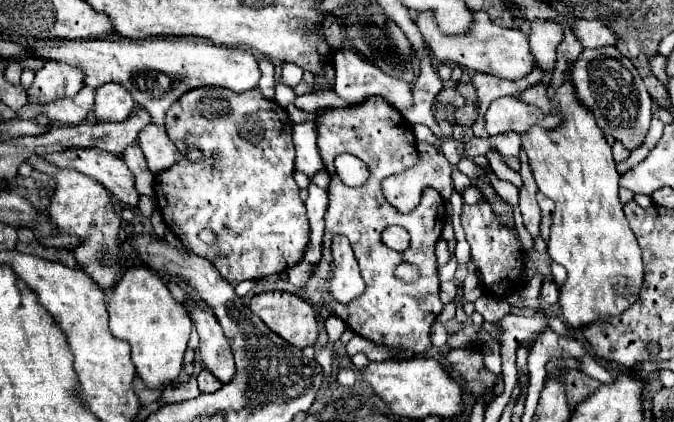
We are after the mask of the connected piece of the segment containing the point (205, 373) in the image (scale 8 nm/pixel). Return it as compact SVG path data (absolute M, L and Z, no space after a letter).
M202 370L198 376L196 376L196 380L198 380L198 388L200 388L200 392L216 392L216 390L220 390L220 380L216 378L216 376L212 376L210 374L210 370Z

